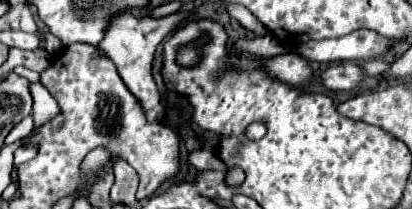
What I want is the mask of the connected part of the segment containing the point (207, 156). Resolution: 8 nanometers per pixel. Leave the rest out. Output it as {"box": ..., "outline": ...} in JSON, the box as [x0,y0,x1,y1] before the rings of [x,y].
{"box":[188,149,224,169],"outline":[[[198,149],[196,151],[190,151],[188,153],[188,161],[196,167],[196,169],[224,169],[222,161],[220,159],[214,159],[214,153],[210,149]]]}

